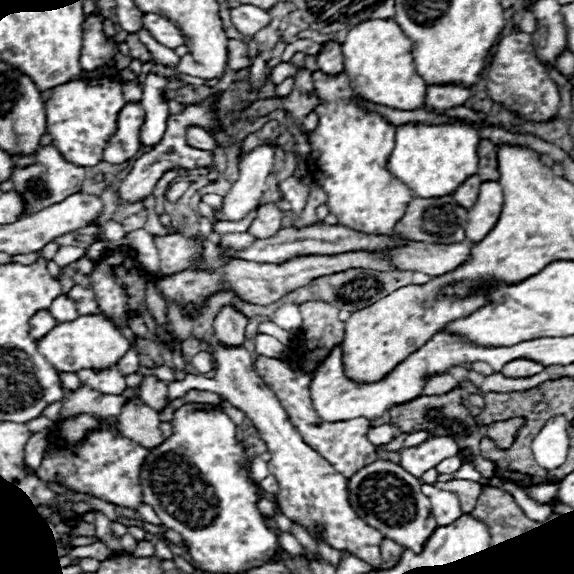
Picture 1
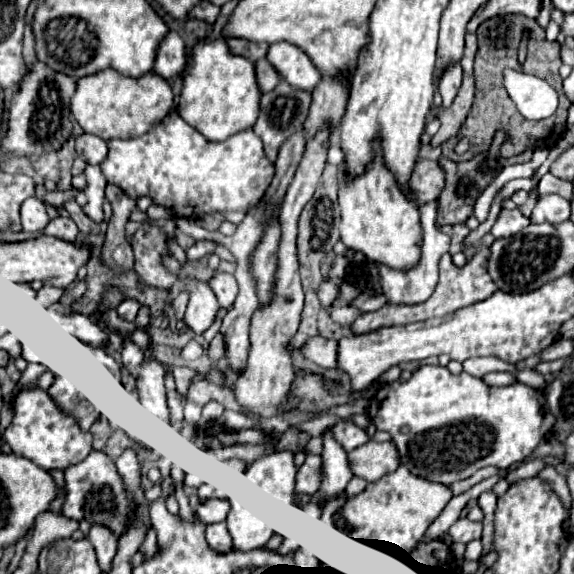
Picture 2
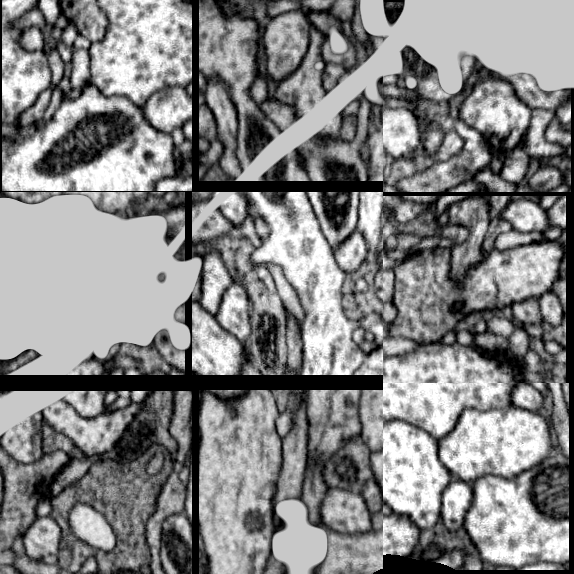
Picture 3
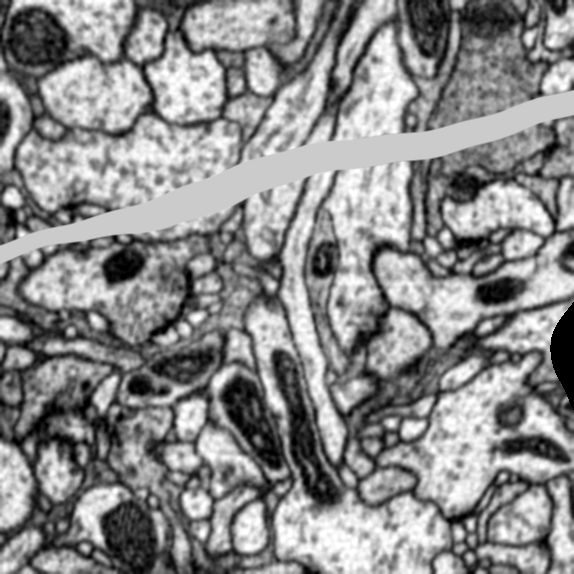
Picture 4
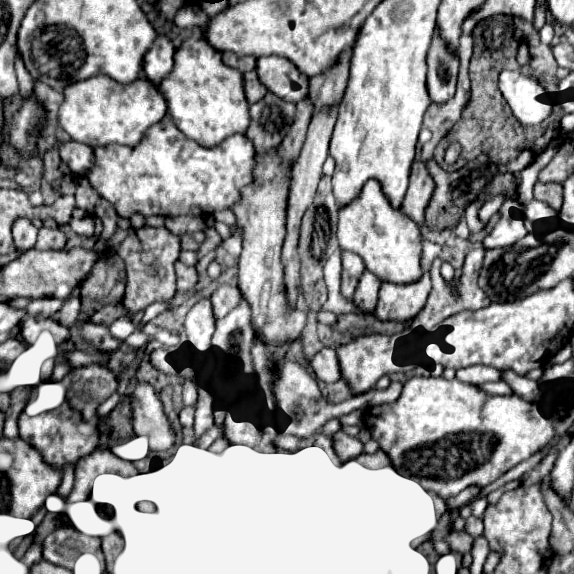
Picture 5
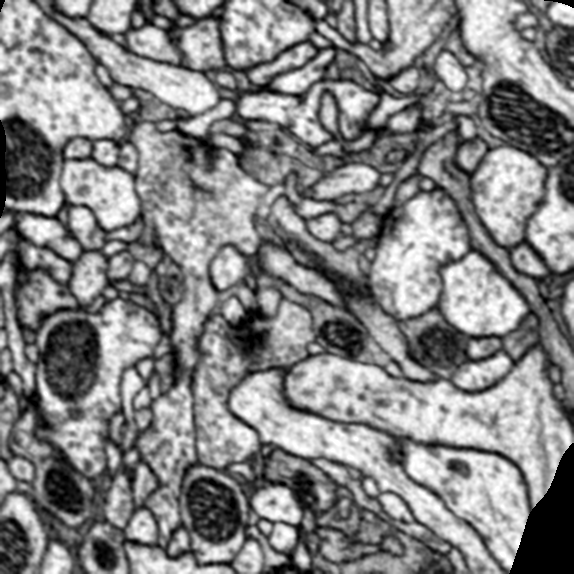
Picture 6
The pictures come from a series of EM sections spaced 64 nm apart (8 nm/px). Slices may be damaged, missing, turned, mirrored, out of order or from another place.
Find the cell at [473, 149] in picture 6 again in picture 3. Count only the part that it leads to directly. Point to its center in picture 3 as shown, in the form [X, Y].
[524, 395]

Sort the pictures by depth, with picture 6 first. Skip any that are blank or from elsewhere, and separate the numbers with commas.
6, 1, 2, 5, 3, 4

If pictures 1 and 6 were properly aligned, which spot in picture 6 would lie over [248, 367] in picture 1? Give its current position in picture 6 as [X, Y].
[203, 318]

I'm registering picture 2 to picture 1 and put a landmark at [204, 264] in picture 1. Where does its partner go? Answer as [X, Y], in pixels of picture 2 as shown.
[240, 349]

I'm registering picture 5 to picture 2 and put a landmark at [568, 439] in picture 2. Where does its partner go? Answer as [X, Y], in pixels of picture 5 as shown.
[560, 450]

